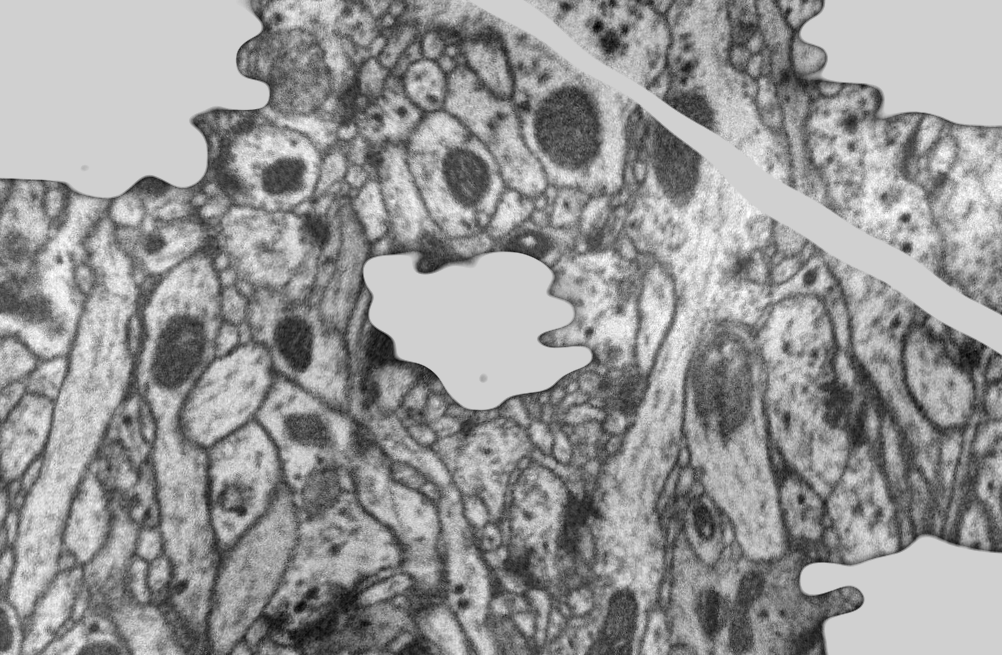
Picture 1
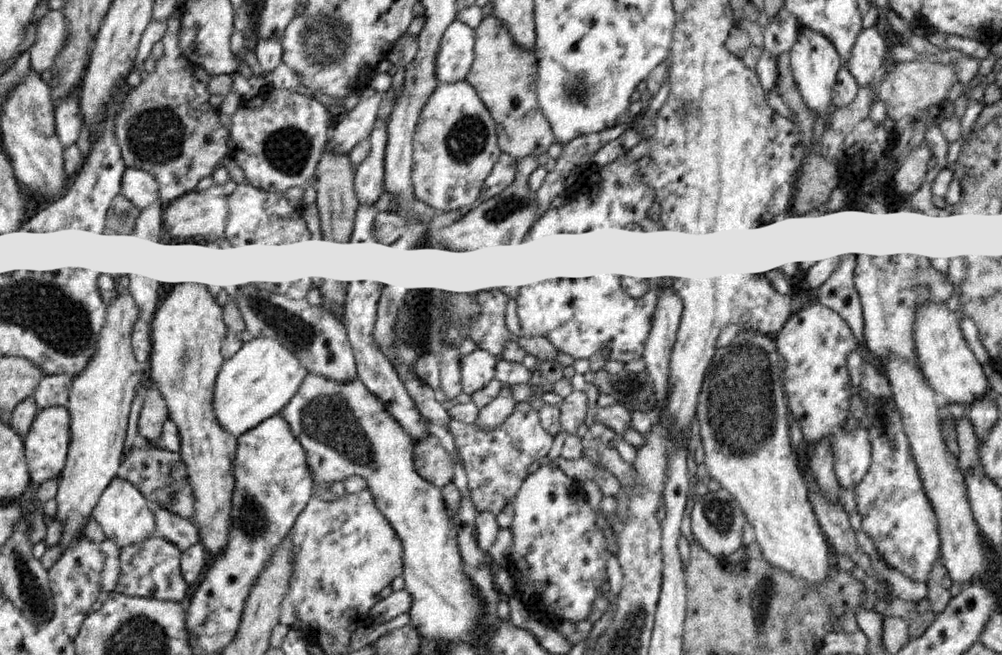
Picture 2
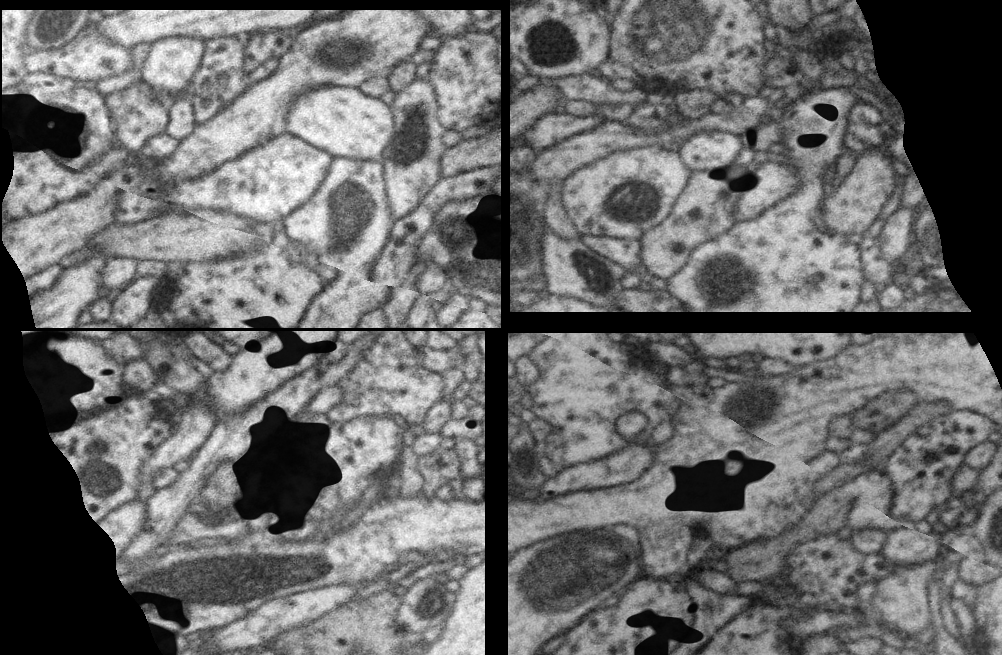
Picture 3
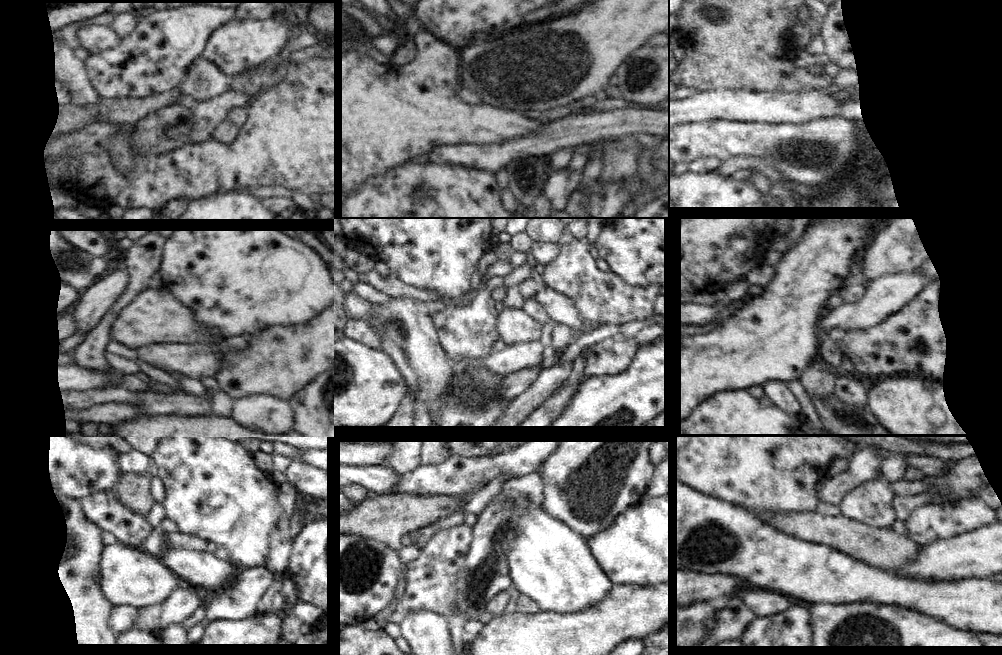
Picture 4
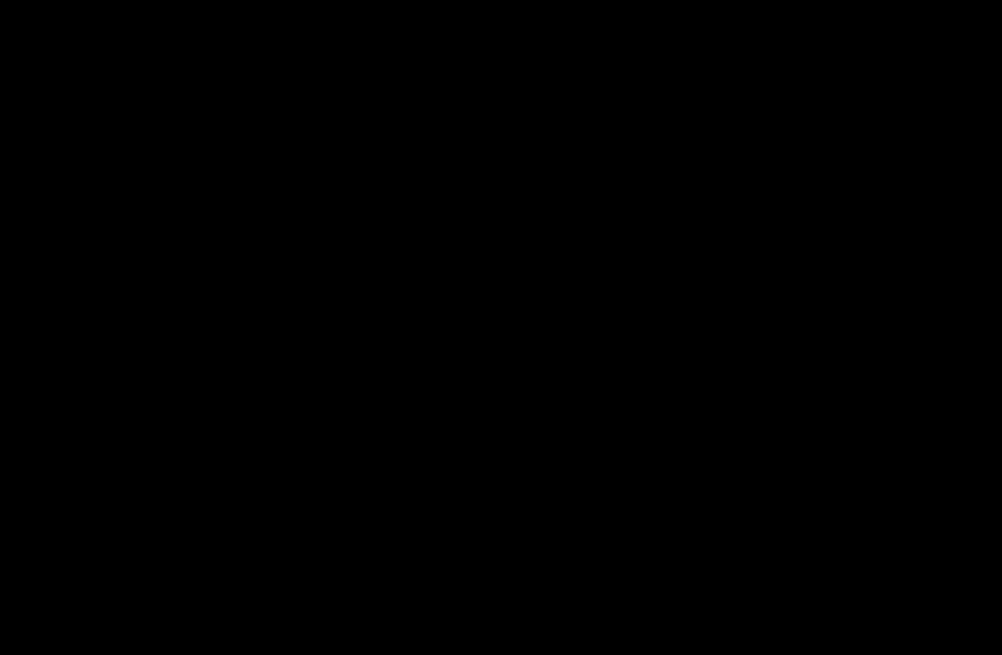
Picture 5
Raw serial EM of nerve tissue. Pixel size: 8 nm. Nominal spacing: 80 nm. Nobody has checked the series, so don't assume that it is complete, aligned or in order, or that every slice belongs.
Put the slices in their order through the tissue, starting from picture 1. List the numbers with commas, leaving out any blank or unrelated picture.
1, 3, 2, 4

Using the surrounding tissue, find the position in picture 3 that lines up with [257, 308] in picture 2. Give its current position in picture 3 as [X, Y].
[420, 97]

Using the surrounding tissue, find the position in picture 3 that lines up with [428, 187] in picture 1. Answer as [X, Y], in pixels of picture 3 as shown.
[596, 170]

